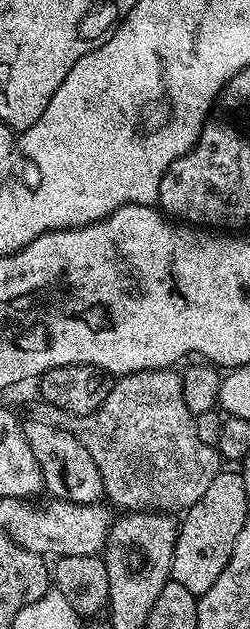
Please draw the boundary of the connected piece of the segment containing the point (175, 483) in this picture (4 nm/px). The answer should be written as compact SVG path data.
M172 368L144 369L116 378L110 384L107 399L103 399L94 413L74 417L71 413L59 411L59 407L51 407L51 403L41 401L34 407L32 416L51 427L66 429L75 435L75 439L79 439L79 443L83 443L83 447L87 447L91 459L95 459L95 467L99 467L105 497L113 500L121 511L180 514L199 503L199 499L203 499L203 494L207 492L211 479L223 471L221 454L214 446L199 440L193 422L195 415L183 399L181 373Z

